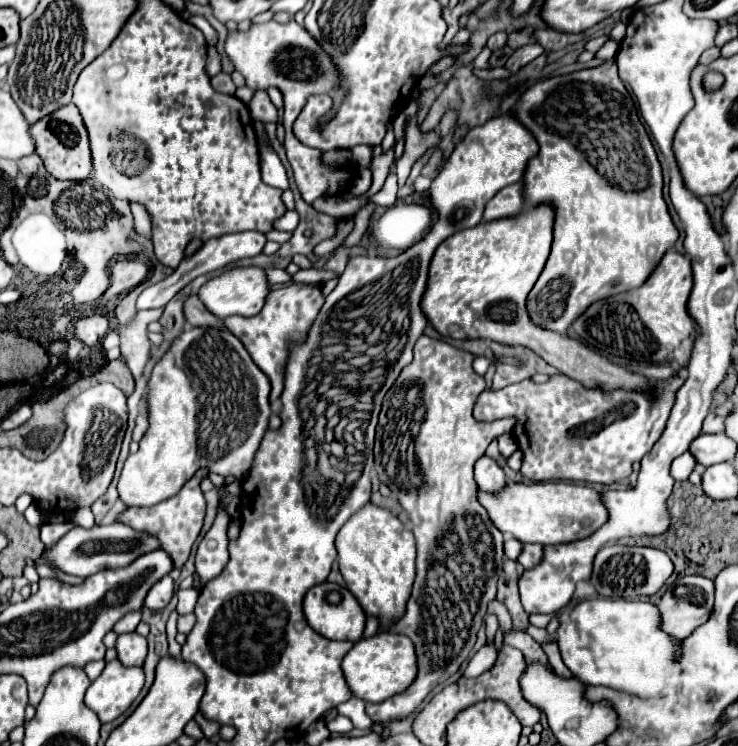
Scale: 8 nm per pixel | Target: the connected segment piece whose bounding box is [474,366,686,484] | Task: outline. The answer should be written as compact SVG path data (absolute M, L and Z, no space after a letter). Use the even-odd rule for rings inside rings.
M680 366L678 374L674 374L668 380L656 382L660 384L660 398L652 398L644 392L634 392L634 390L612 390L612 392L602 392L600 388L590 390L564 374L554 374L544 384L522 380L502 390L484 390L476 400L474 416L480 420L496 420L496 418L506 418L506 416L518 418L512 432L516 436L518 448L524 454L522 474L528 480L534 480L534 482L586 480L586 482L598 482L598 484L612 484L620 478L630 476L632 464L640 462L642 456L646 456L650 448L662 436L672 404L676 400L676 392L684 384L682 370L686 368Z

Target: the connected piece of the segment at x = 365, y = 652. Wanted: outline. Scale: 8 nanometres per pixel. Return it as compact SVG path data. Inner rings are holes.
M380 632L370 638L358 640L342 660L342 672L352 696L366 702L384 702L390 696L404 692L416 678L414 644L408 636Z

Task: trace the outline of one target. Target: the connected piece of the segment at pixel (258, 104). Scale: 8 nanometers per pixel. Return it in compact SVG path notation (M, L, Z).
M258 90L254 94L252 100L247 104L247 108L254 122L268 124L268 122L277 121L277 108L272 106L272 102L264 90Z

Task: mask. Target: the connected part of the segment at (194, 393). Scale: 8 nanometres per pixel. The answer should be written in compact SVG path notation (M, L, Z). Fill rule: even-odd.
M186 328L154 364L146 388L148 430L140 440L138 452L128 456L118 482L118 492L126 506L154 506L174 496L200 468L220 476L232 474L240 480L248 476L260 440L268 430L270 382L236 336L224 328Z

